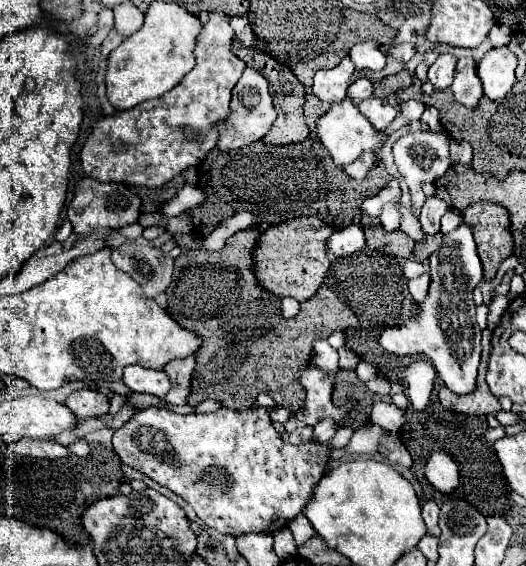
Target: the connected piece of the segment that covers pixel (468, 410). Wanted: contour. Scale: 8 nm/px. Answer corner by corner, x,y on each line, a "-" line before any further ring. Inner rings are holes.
484,330
482,332
482,360
480,360
478,388
468,396
456,396
446,386
440,388
438,400
446,410
460,412
460,414
470,414
470,416
486,416
486,414
496,414
496,412
502,410
498,398
490,392
490,388
486,384
488,358
490,358
490,330

